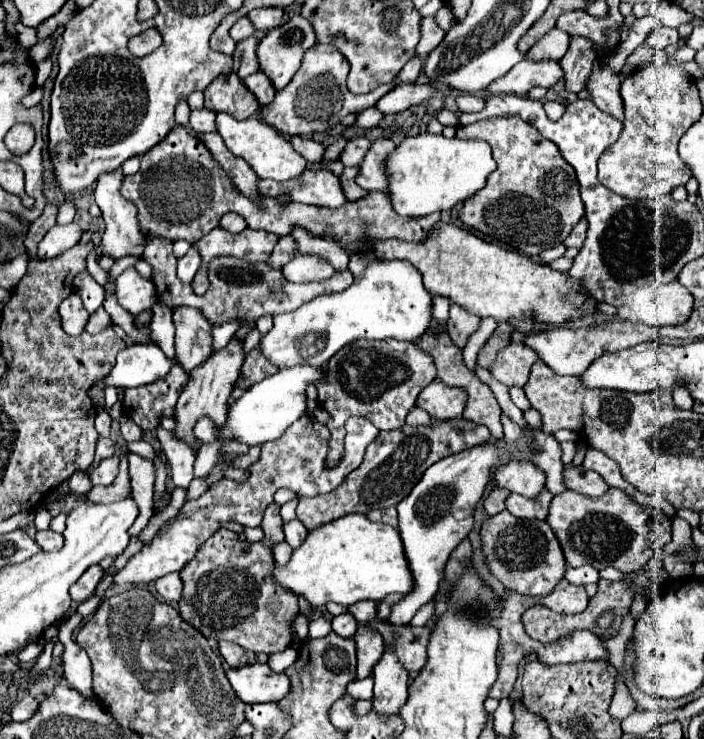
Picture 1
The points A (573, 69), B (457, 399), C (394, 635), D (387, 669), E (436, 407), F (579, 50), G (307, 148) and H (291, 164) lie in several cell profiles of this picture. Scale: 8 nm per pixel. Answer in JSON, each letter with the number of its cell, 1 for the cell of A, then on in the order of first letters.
{"A":1,"B":2,"C":3,"D":4,"E":2,"F":1,"G":5,"H":6}

